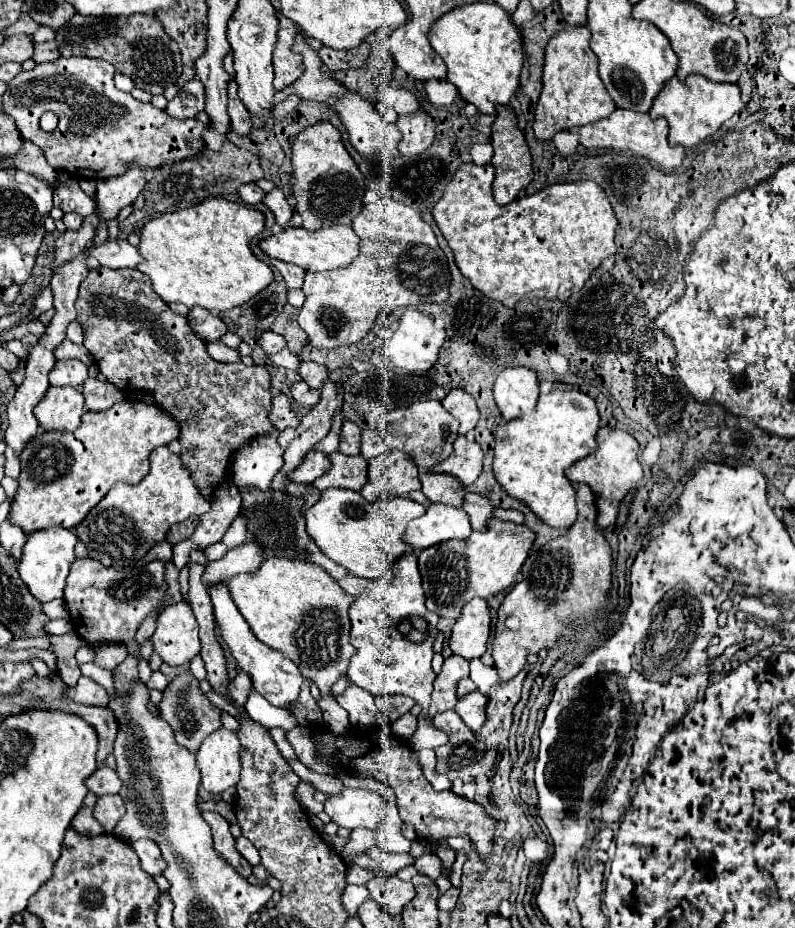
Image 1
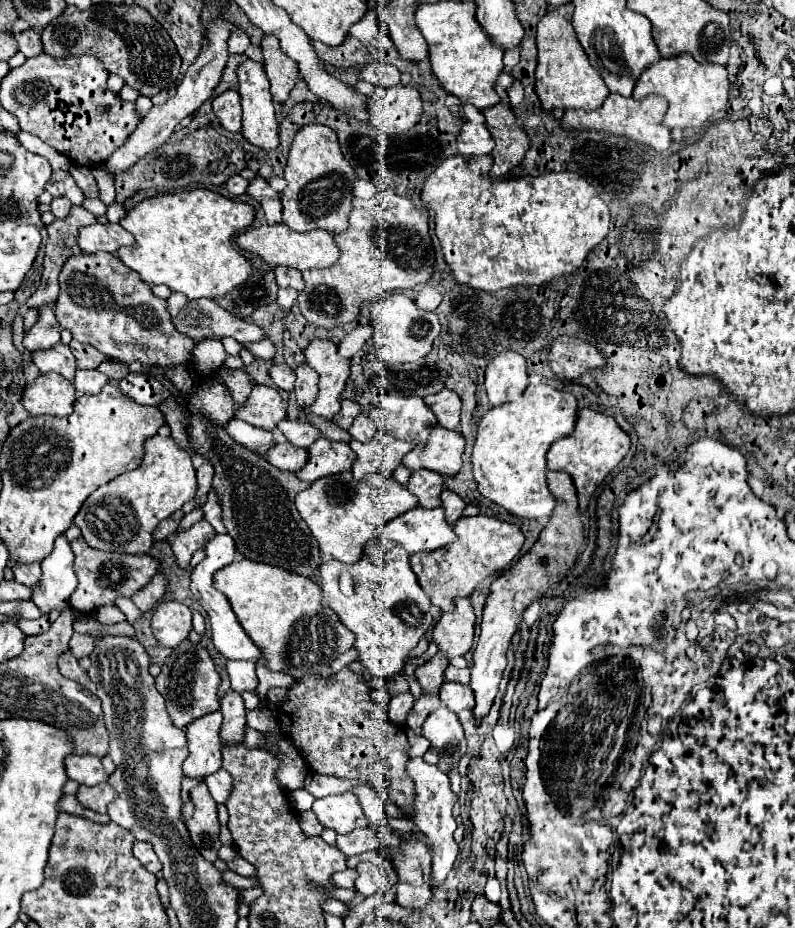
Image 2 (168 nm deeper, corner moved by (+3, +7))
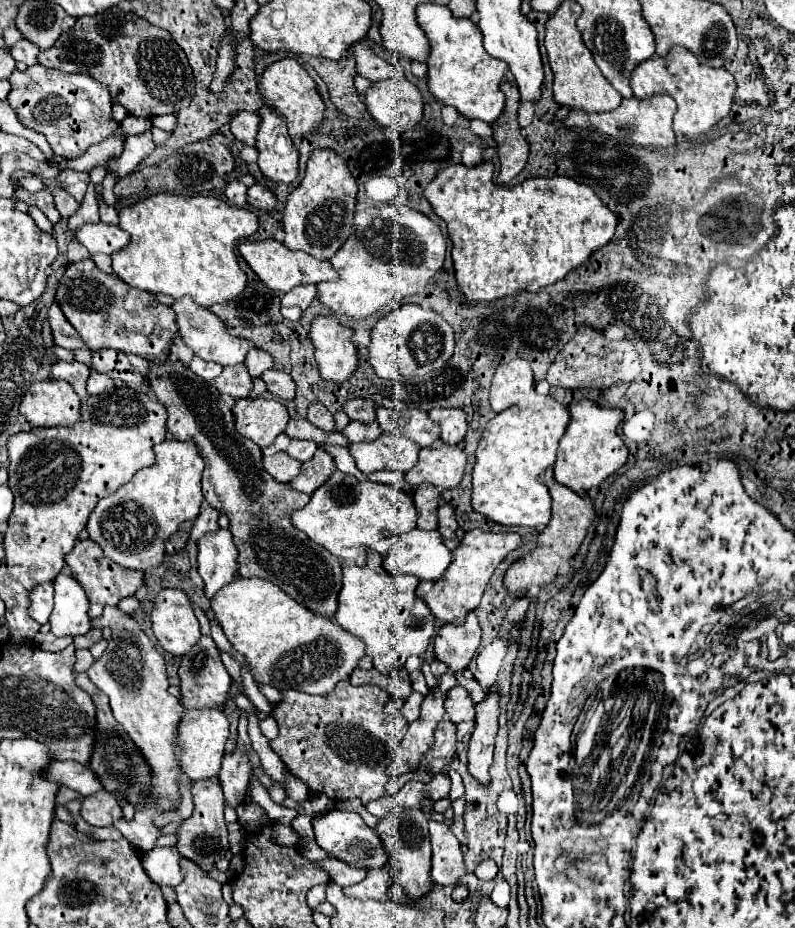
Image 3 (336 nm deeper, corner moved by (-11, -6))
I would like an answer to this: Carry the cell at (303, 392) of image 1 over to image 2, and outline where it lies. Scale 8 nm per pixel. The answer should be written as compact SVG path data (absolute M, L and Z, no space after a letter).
M287 364L271 366L269 376L271 376L271 380L273 380L273 384L277 388L287 390L287 392L293 392L293 388L295 388L295 372Z

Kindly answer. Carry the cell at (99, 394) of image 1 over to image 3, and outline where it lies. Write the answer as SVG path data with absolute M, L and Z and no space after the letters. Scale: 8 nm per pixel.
M91 371L91 375L89 375L89 381L87 381L87 393L89 393L89 395L111 393L111 389L115 389L115 385L113 385L113 381L111 381L107 375Z

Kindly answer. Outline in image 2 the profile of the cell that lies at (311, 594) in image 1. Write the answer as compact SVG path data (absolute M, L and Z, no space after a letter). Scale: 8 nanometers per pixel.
M241 560L217 570L213 586L227 596L241 628L259 646L269 670L285 672L293 678L321 674L329 666L331 654L335 660L353 646L353 634L337 620L331 608L323 606L321 588L315 580L305 580L269 564Z

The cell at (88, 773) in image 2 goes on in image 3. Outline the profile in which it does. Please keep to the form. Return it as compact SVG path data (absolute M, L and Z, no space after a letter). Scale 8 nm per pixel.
M53 761L47 767L45 777L81 793L83 797L103 789L103 785L99 785L99 777L95 777L95 773L91 773L89 767L83 767L75 761Z

